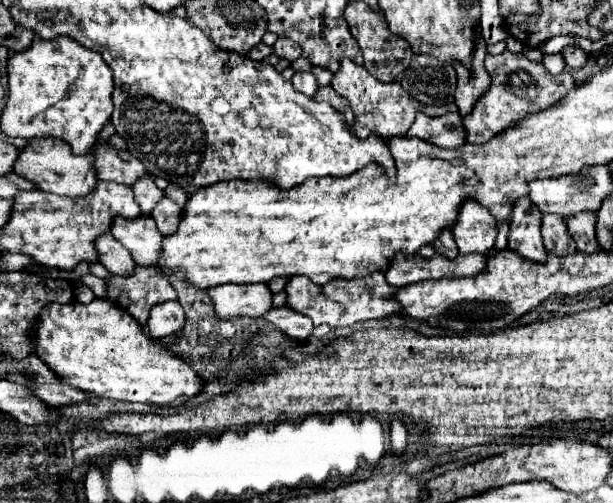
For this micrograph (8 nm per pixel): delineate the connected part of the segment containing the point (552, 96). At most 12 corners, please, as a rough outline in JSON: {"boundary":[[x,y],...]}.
{"boundary":[[504,50],[486,54],[488,92],[464,116],[466,142],[482,144],[510,122],[574,88],[568,70]]}

